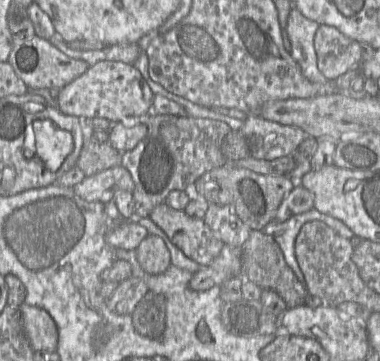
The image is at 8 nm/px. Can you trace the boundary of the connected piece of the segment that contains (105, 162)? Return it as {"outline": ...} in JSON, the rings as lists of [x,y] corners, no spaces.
{"outline":[[[81,119],[81,127],[84,140],[76,166],[83,171],[85,176],[92,176],[118,166],[120,152],[109,142],[98,142],[92,135],[94,129],[87,124],[85,119]]]}

